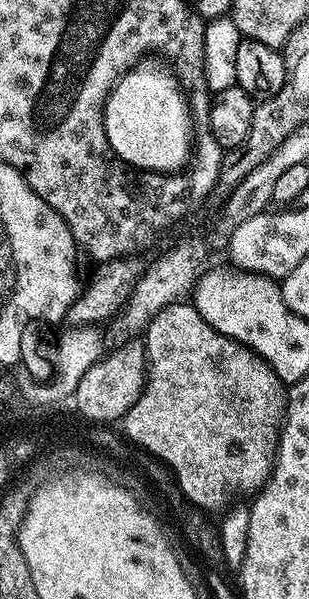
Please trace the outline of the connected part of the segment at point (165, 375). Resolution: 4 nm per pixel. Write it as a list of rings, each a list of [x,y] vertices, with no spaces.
[[[190,301],[173,303],[165,307],[160,313],[156,313],[156,317],[152,317],[152,321],[146,326],[144,346],[146,349],[146,383],[142,386],[138,400],[132,405],[132,409],[128,409],[128,413],[124,417],[127,435],[125,438],[139,443],[143,448],[138,447],[143,452],[151,451],[156,458],[163,459],[167,463],[165,466],[169,468],[176,480],[178,491],[194,506],[201,509],[209,509],[208,507],[212,506],[213,503],[220,502],[222,494],[229,487],[239,487],[242,491],[248,490],[249,487],[261,488],[262,484],[270,478],[271,471],[274,470],[274,461],[278,454],[278,436],[282,429],[288,394],[287,388],[280,381],[280,377],[276,377],[276,373],[270,368],[268,361],[264,361],[255,351],[248,349],[243,343],[237,343],[235,339],[230,339],[224,333],[217,331],[212,324],[204,321],[204,317],[200,317],[198,308]]]

